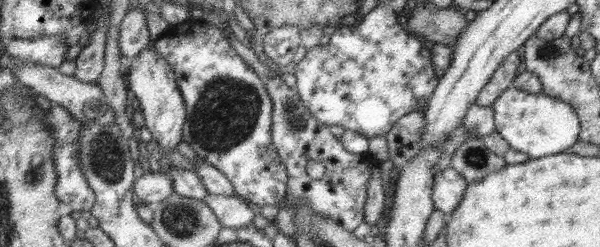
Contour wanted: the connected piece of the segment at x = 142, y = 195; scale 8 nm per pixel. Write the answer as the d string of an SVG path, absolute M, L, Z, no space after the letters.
M140 173L135 182L135 192L143 204L164 202L172 194L176 194L172 179L167 173Z

